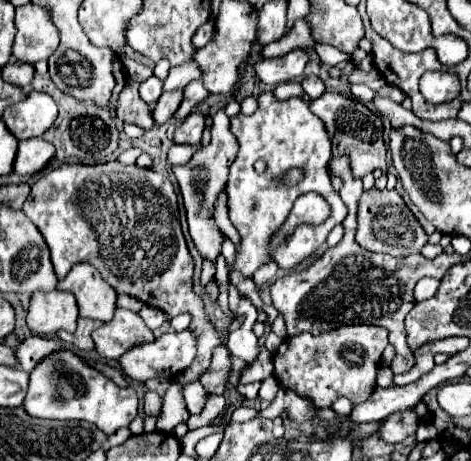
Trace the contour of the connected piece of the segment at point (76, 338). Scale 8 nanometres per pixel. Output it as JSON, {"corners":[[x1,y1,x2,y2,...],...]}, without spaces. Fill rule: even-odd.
{"corners":[[79,318,79,324,77,324,75,334,69,334,69,332,61,330,57,336,59,336,63,342,69,342,69,344,73,344,73,346,79,348,79,350,93,350,95,344,93,344,93,340,91,340,91,332,93,332,95,328,99,328,99,326,101,326,99,320]]}

